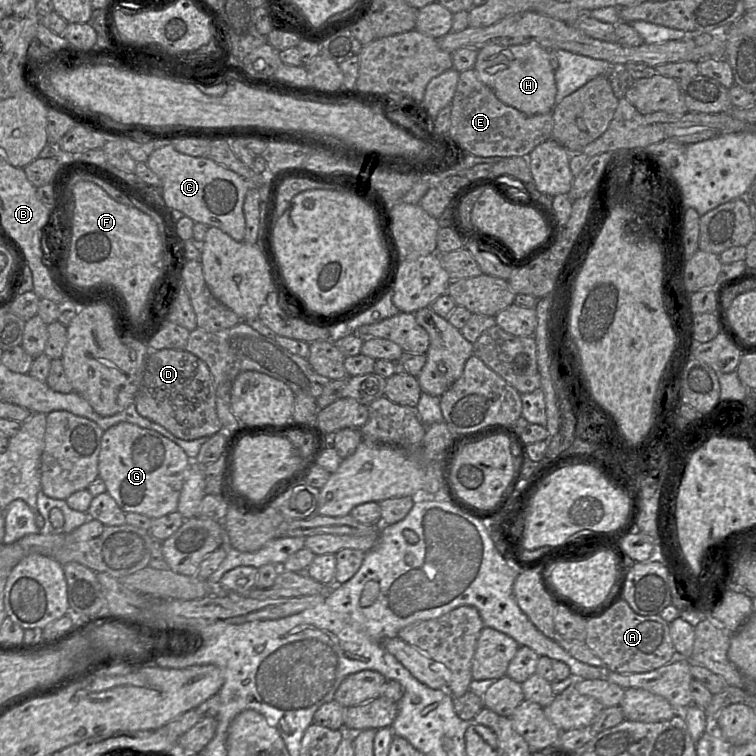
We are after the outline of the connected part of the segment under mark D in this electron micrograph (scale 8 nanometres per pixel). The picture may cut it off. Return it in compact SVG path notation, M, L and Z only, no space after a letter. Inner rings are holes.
M185 350L150 351L134 403L139 415L161 425L182 440L210 437L222 430L222 423L216 411L215 387L211 372L203 360Z

